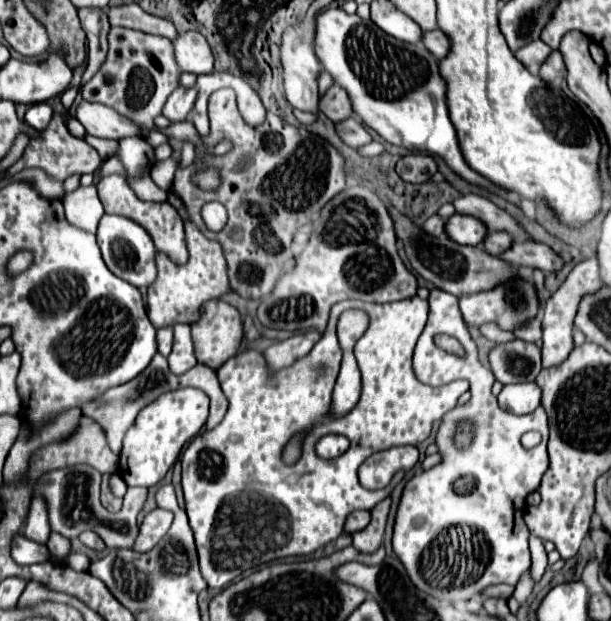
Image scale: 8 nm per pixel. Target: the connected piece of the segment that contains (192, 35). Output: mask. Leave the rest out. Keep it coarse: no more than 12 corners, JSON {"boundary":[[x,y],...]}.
{"boundary":[[202,33],[174,39],[178,67],[194,75],[212,71],[214,55]]}

